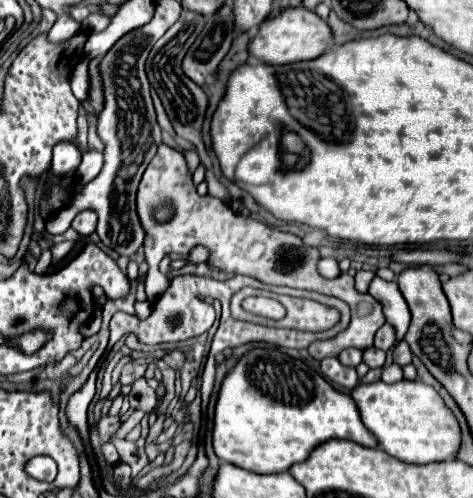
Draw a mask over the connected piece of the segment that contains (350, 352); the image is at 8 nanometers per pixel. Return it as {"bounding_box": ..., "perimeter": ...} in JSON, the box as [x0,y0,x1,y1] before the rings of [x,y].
{"bounding_box":[338,348,362,366],"perimeter":[[[346,348],[346,350],[338,356],[338,360],[340,360],[342,364],[346,364],[346,366],[358,366],[358,364],[362,362],[362,350],[358,350],[358,348]]]}

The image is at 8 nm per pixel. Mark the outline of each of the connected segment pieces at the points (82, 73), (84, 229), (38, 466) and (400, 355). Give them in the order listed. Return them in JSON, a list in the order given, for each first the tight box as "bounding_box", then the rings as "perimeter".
[{"bounding_box":[70,60,88,102],"perimeter":[[[80,60],[80,62],[74,66],[72,74],[70,74],[72,92],[74,92],[74,96],[76,96],[80,102],[86,98],[86,92],[88,92],[88,72],[86,72],[86,68],[88,68],[88,60]]]},{"bounding_box":[72,210,98,236],"perimeter":[[[84,210],[80,212],[74,220],[72,220],[72,228],[76,232],[80,232],[82,236],[90,236],[96,230],[98,222],[97,214],[92,210]]]},{"bounding_box":[24,456,56,482],"perimeter":[[[34,456],[26,462],[24,466],[26,474],[36,478],[36,480],[44,480],[44,482],[52,482],[56,478],[56,462],[50,456]]]},{"bounding_box":[394,340,412,366],"perimeter":[[[402,340],[400,344],[396,344],[396,348],[394,348],[394,362],[400,364],[400,366],[406,366],[406,364],[412,362],[412,352],[410,352],[408,342]]]}]

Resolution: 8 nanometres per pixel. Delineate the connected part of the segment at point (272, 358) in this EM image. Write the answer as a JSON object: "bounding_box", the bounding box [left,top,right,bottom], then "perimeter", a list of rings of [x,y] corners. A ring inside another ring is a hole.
{"bounding_box":[214,348,378,474],"perimeter":[[[256,348],[240,358],[236,368],[224,378],[214,416],[214,452],[222,462],[230,462],[256,474],[288,472],[294,464],[308,460],[312,450],[328,440],[352,440],[356,444],[376,448],[378,440],[362,424],[360,412],[352,396],[338,392],[320,374],[302,360],[294,360],[276,348]]]}

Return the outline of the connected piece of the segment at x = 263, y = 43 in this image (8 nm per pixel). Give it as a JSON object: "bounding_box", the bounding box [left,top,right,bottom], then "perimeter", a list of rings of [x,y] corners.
{"bounding_box":[248,6,332,64],"perimeter":[[[296,6],[296,8],[284,8],[280,12],[276,12],[274,16],[270,14],[260,26],[258,26],[258,32],[256,36],[248,42],[248,52],[250,56],[254,56],[256,60],[262,60],[264,64],[288,64],[288,62],[300,62],[300,60],[312,60],[320,54],[324,54],[328,50],[326,42],[330,40],[332,32],[330,32],[330,26],[316,14],[316,12],[310,12],[308,8],[304,6]]]}

